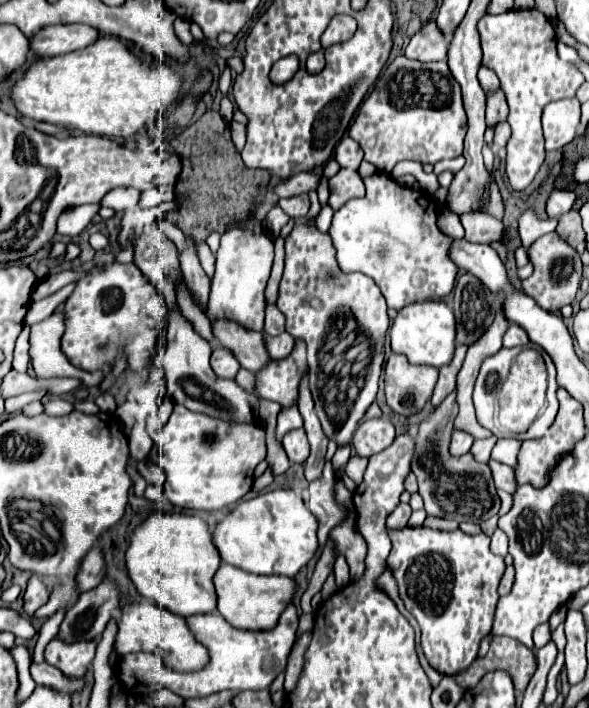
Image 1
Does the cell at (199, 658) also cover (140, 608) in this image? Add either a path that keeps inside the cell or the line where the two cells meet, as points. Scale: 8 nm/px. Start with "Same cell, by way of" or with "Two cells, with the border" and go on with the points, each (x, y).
Same cell, by way of (168, 636)

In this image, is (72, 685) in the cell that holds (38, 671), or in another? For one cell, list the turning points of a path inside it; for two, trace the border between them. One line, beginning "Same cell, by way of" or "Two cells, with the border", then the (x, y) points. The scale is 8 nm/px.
Same cell, by way of (55, 679)

